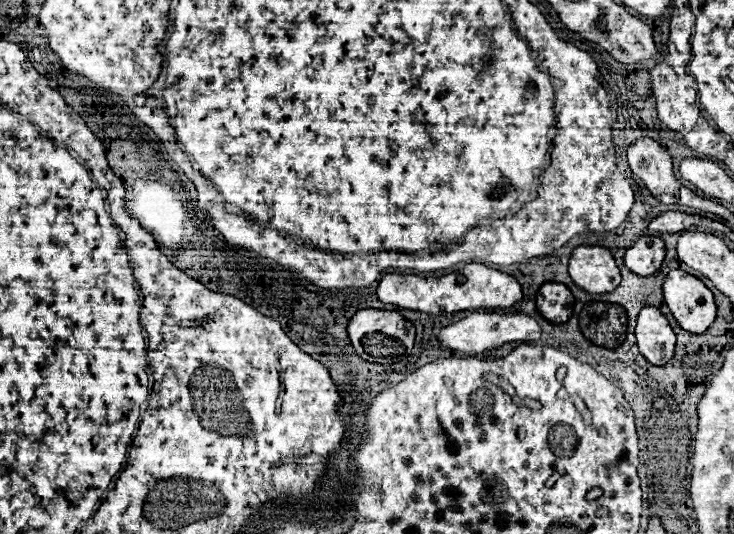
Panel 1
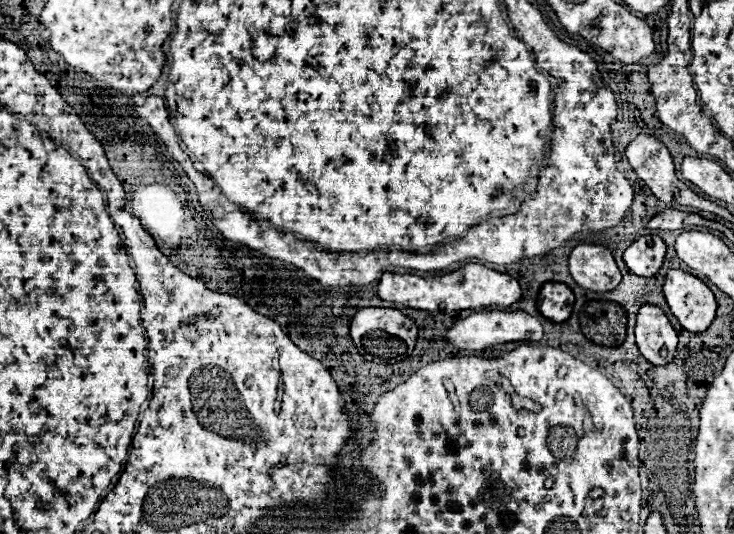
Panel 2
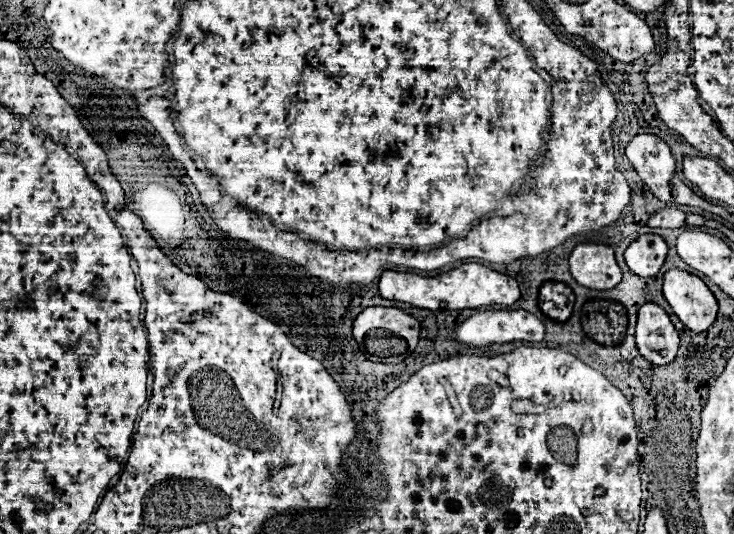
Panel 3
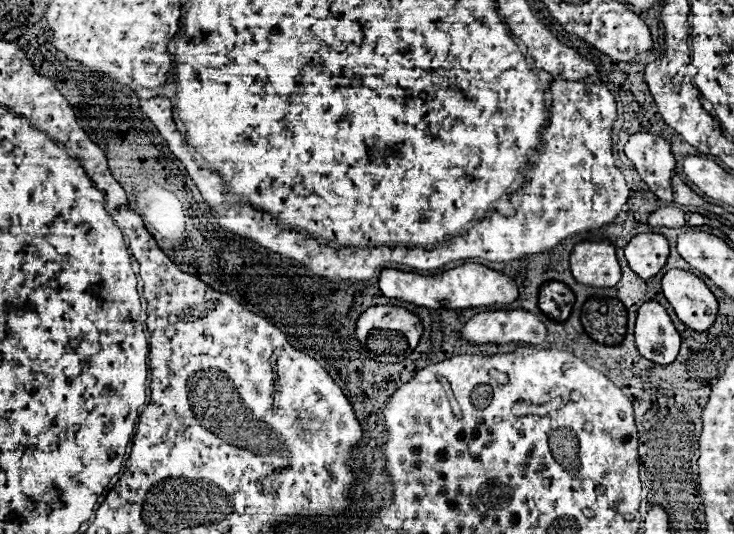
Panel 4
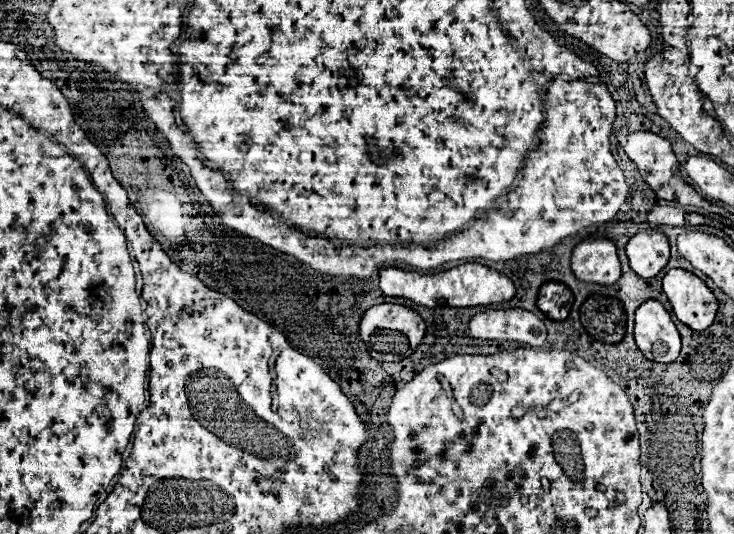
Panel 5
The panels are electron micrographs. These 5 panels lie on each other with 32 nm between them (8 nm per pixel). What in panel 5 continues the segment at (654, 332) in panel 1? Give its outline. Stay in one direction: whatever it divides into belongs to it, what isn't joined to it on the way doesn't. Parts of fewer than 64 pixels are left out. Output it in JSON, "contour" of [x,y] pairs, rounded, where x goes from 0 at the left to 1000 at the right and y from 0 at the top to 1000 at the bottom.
{"contour":[[[880,562],[866,581],[864,633],[872,659],[888,678],[916,682],[926,663],[926,625],[896,562]]]}

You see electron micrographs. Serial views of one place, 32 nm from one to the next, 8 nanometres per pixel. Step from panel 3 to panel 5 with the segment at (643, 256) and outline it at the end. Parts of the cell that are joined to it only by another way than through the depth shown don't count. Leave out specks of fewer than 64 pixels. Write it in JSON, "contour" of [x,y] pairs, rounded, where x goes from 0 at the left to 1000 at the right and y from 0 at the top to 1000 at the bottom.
{"contour":[[[869,434],[853,457],[853,479],[872,521],[891,521],[913,483],[910,446],[899,434]]]}

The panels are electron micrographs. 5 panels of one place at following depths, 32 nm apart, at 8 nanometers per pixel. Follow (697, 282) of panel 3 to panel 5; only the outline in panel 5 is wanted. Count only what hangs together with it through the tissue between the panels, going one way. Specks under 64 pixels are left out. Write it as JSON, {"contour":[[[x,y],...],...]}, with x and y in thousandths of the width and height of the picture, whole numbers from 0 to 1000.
{"contour":[[[918,502],[902,521],[902,539],[929,607],[943,618],[962,618],[978,584],[978,562],[970,543],[943,509]]]}

